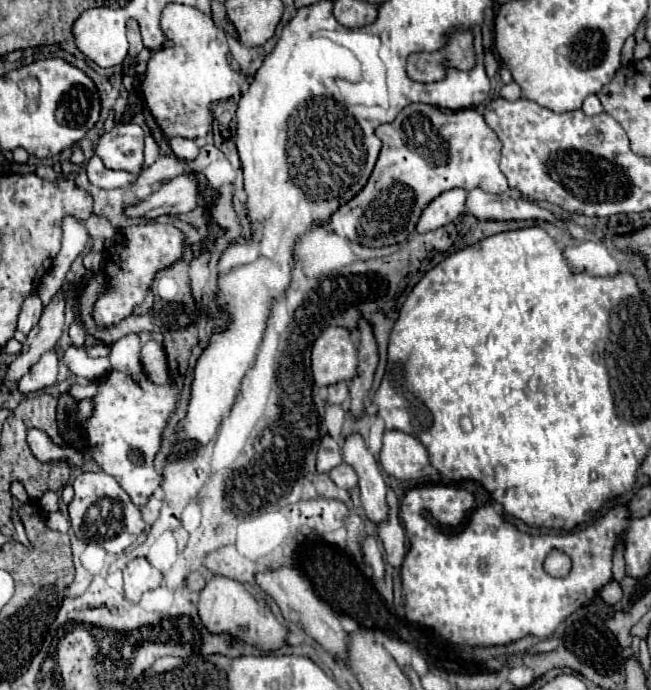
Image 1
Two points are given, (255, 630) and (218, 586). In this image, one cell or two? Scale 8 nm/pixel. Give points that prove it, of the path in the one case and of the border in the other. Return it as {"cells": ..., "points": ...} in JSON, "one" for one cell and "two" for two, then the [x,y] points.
{"cells":"one","points":[[251,610]]}

